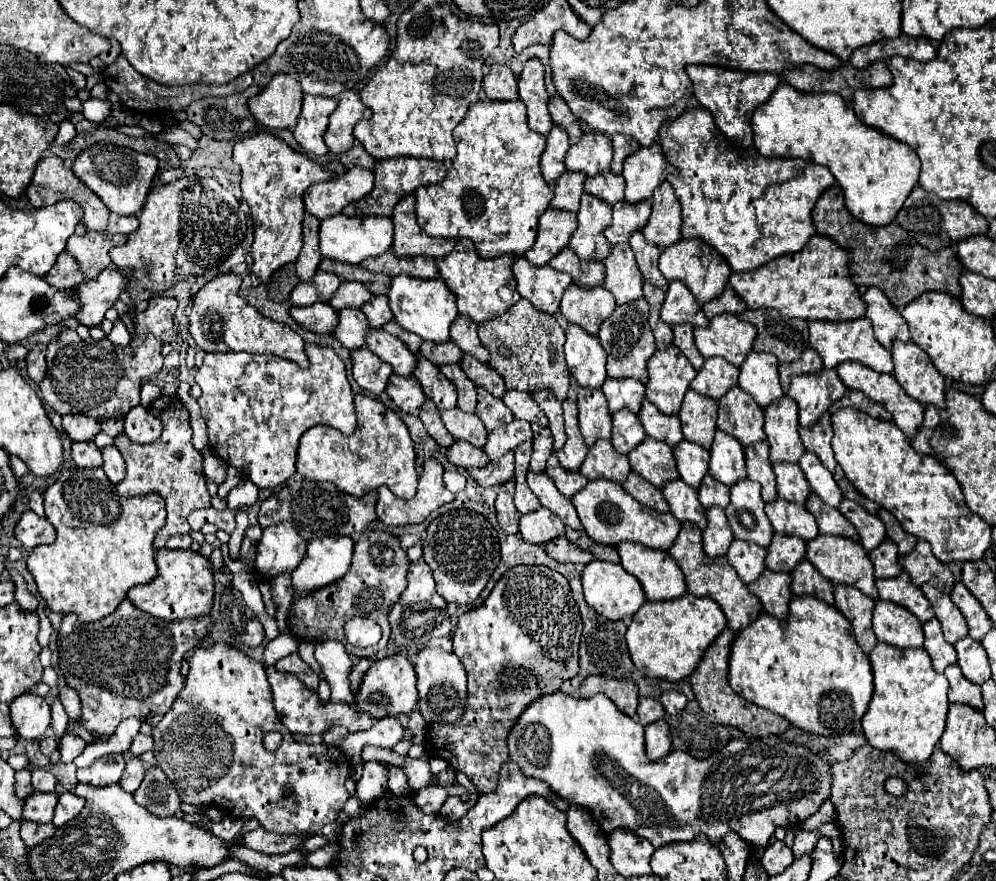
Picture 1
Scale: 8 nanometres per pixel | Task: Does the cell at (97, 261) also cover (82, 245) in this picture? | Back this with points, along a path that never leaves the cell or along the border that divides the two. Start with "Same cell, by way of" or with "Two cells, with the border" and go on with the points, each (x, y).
Same cell, by way of (87, 255)

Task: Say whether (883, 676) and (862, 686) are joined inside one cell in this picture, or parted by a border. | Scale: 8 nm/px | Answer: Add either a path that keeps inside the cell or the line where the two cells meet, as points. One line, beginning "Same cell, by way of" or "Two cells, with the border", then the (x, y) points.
Two cells, with the border (860, 728), (862, 718), (868, 711), (868, 706), (874, 693), (874, 677), (869, 655)

